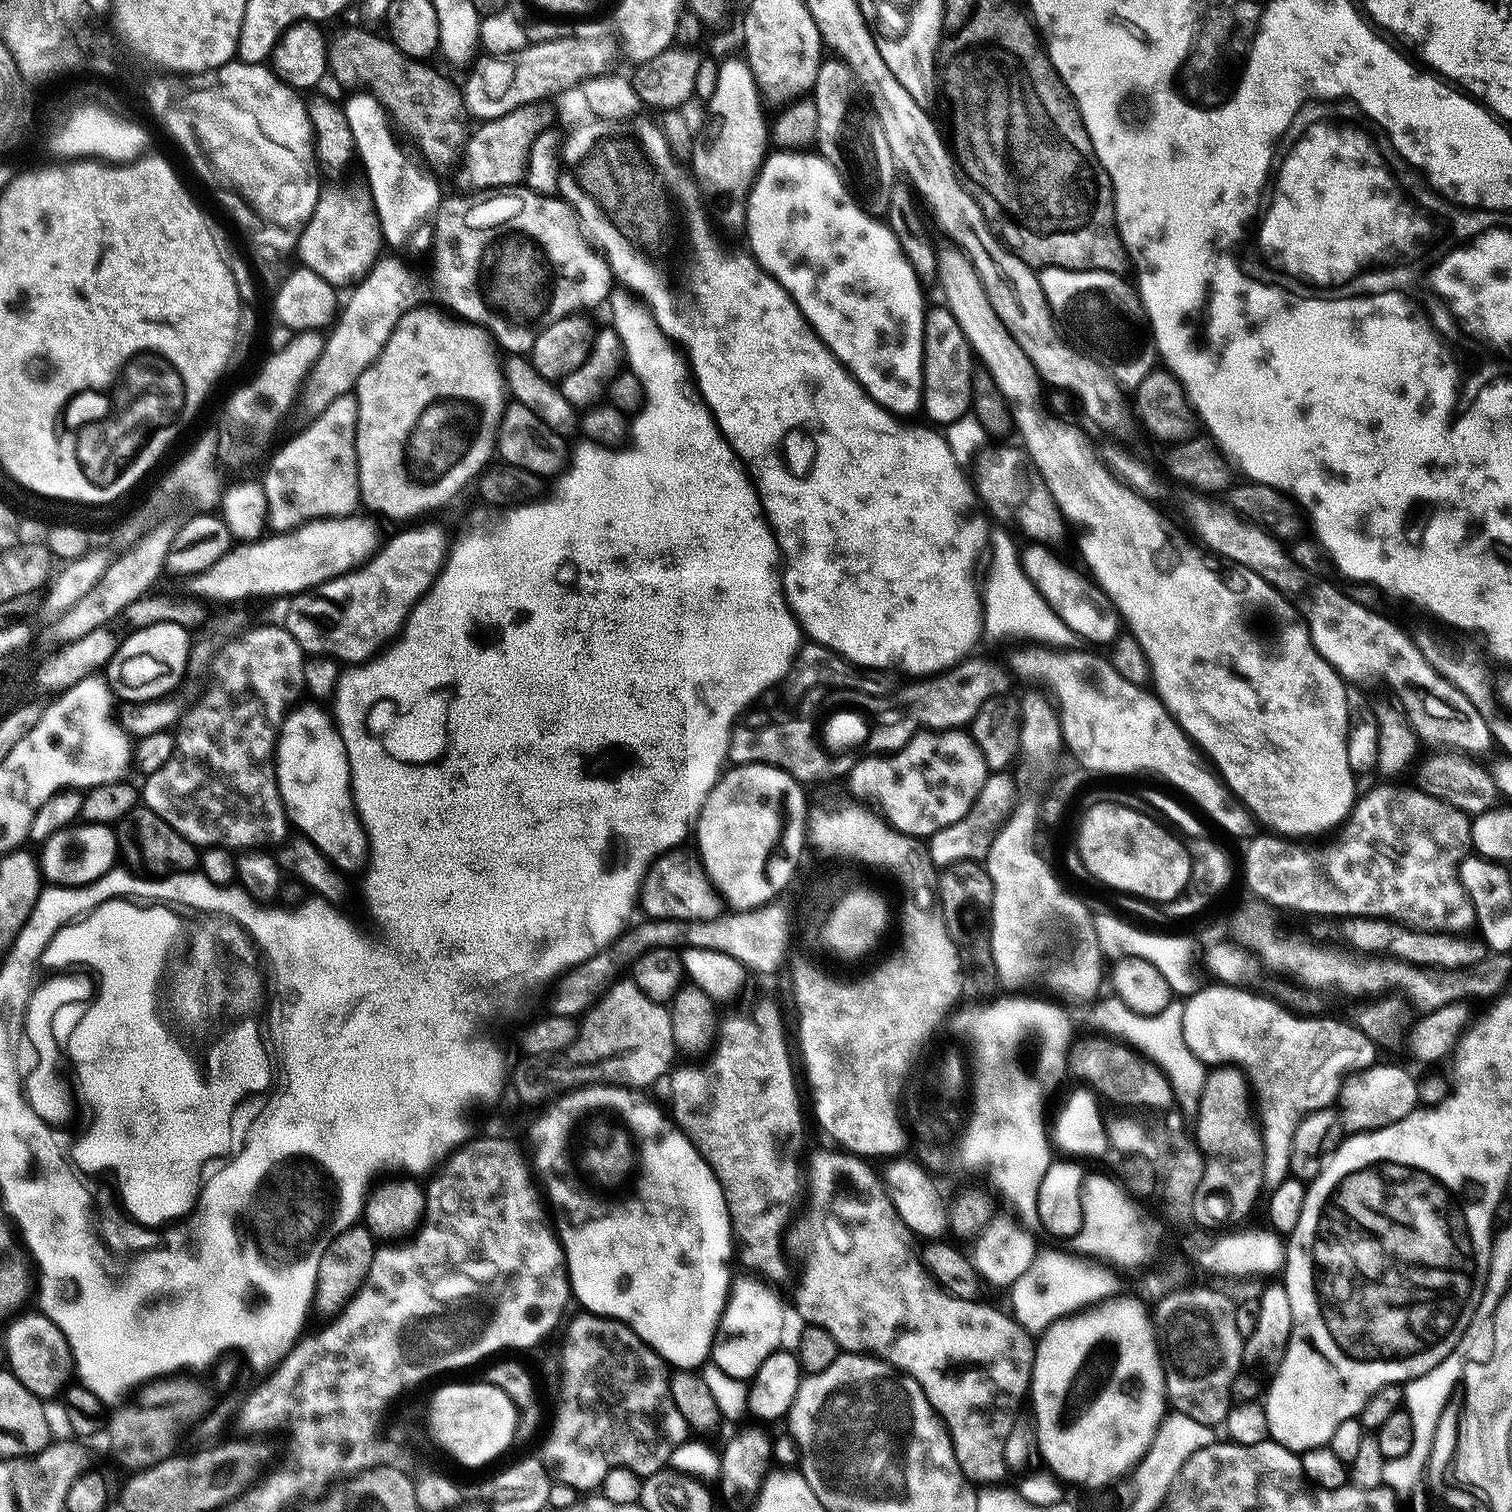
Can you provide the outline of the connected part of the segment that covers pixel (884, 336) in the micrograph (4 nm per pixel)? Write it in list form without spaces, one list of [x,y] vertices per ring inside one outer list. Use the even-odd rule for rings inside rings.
[[[812,150],[798,152],[773,151],[765,156],[760,173],[756,175],[756,181],[748,192],[748,214],[746,217],[746,233],[748,232],[748,244],[751,255],[764,271],[770,273],[775,280],[788,291],[790,298],[800,307],[800,313],[808,320],[808,326],[819,336],[820,341],[832,351],[840,363],[852,373],[853,378],[866,390],[866,394],[874,402],[888,409],[889,412],[908,418],[912,411],[921,407],[924,399],[924,292],[916,272],[906,262],[902,254],[902,246],[898,246],[898,238],[892,233],[891,228],[883,219],[871,216],[856,203],[856,197],[848,191],[848,186],[830,166],[830,162],[823,156]]]

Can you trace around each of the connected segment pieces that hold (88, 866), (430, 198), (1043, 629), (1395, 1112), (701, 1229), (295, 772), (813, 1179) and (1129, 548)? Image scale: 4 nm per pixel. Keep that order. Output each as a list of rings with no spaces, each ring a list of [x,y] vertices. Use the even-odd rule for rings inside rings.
[[[77,822],[70,828],[58,830],[49,840],[43,841],[41,852],[38,852],[38,863],[43,879],[49,885],[62,888],[73,888],[94,882],[94,878],[102,878],[117,863],[118,849],[116,847],[116,834],[109,825],[89,824],[87,822]]]
[[[360,90],[357,96],[343,101],[342,107],[346,114],[346,122],[350,122],[355,155],[358,160],[360,156],[361,162],[364,163],[364,172],[368,175],[366,188],[380,219],[380,232],[389,245],[404,244],[415,234],[420,220],[426,219],[427,216],[429,219],[440,204],[440,184],[434,177],[427,176],[432,174],[425,171],[419,163],[416,165],[400,149],[400,144],[396,141],[397,133],[390,123],[388,113],[371,94]]]
[[[1000,526],[993,527],[990,532],[990,557],[992,556],[992,565],[988,568],[988,581],[983,581],[982,584],[982,599],[984,601],[984,630],[982,633],[983,639],[987,640],[1024,640],[1020,642],[1031,642],[1036,646],[1047,646],[1052,650],[1072,650],[1077,647],[1078,637],[1076,636],[1074,630],[1070,630],[1069,626],[1066,626],[1065,622],[1062,622],[1060,618],[1058,618],[1058,614],[1054,612],[1047,604],[1046,599],[1039,593],[1038,589],[1035,588],[1034,583],[1030,582],[1030,578],[1026,576],[1023,572],[1023,567],[1020,564],[1020,554],[1021,549],[1016,546],[1015,542],[1011,540],[1010,537],[1007,536],[1006,533],[1003,532],[1005,529]]]
[[[1383,1062],[1353,1072],[1344,1080],[1338,1097],[1340,1121],[1344,1123],[1345,1133],[1348,1134],[1373,1132],[1390,1126],[1406,1118],[1406,1114],[1416,1111],[1419,1104],[1417,1077],[1412,1077],[1406,1069],[1399,1068],[1396,1064]]]
[[[649,1099],[645,1104],[640,1104],[640,1112],[644,1112],[644,1120],[636,1116],[636,1108],[628,1108],[628,1144],[624,1148],[632,1148],[624,1160],[620,1160],[620,1192],[612,1196],[616,1200],[616,1208],[612,1208],[612,1224],[608,1224],[608,1204],[604,1204],[604,1224],[591,1224],[588,1222],[588,1208],[584,1212],[564,1212],[564,1224],[554,1224],[554,1227],[560,1238],[560,1245],[564,1248],[564,1264],[568,1267],[568,1287],[571,1295],[580,1303],[579,1307],[586,1312],[593,1312],[599,1316],[610,1316],[613,1320],[621,1320],[628,1325],[642,1342],[646,1342],[654,1351],[663,1358],[665,1364],[669,1366],[697,1366],[703,1365],[706,1358],[711,1357],[712,1343],[716,1341],[716,1330],[720,1327],[720,1319],[724,1313],[724,1307],[728,1301],[728,1289],[731,1288],[734,1279],[734,1271],[728,1263],[734,1260],[734,1237],[732,1234],[732,1223],[730,1214],[726,1206],[726,1198],[722,1194],[722,1186],[718,1178],[714,1178],[714,1170],[698,1154],[698,1150],[686,1138],[682,1129],[676,1127],[670,1119],[669,1113],[659,1108],[659,1103]]]
[[[310,702],[301,708],[293,707],[284,718],[280,727],[280,734],[276,738],[276,781],[280,797],[284,803],[285,813],[291,827],[301,835],[314,842],[324,857],[332,861],[333,868],[341,873],[356,872],[365,867],[369,859],[368,836],[364,826],[356,815],[356,801],[352,799],[352,767],[348,761],[348,751],[340,737],[340,730],[336,727],[333,717],[328,716],[319,708],[319,703]]]
[[[820,1148],[812,1157],[806,1160],[806,1199],[799,1209],[798,1215],[791,1221],[786,1232],[786,1244],[800,1251],[800,1285],[796,1288],[796,1312],[801,1316],[804,1324],[822,1326],[826,1334],[834,1337],[834,1342],[838,1342],[840,1349],[846,1352],[858,1352],[875,1356],[877,1360],[884,1361],[897,1373],[914,1378],[918,1386],[926,1394],[930,1406],[939,1414],[944,1421],[949,1436],[952,1438],[952,1445],[955,1446],[956,1461],[960,1469],[964,1471],[969,1481],[977,1485],[995,1485],[1003,1481],[1003,1476],[1010,1472],[1006,1462],[1006,1438],[1010,1438],[1012,1428],[1018,1422],[1016,1411],[1020,1408],[1020,1403],[1025,1403],[1030,1392],[1032,1382],[1032,1367],[1034,1366],[1034,1354],[1036,1345],[1033,1333],[1027,1332],[1025,1328],[1016,1321],[1015,1316],[1007,1311],[999,1312],[996,1308],[991,1308],[988,1304],[980,1304],[979,1299],[967,1300],[958,1298],[939,1284],[932,1276],[931,1272],[924,1265],[921,1253],[916,1252],[917,1237],[908,1229],[906,1222],[898,1214],[891,1197],[888,1196],[888,1189],[879,1171],[875,1172],[871,1168],[867,1159],[861,1158],[853,1153],[832,1148]]]
[[[955,246],[941,247],[937,251],[936,257],[938,258],[938,270],[936,271],[938,288],[944,291],[943,303],[954,314],[958,326],[962,326],[962,334],[966,334],[968,345],[972,347],[975,359],[982,365],[983,371],[988,372],[990,378],[994,378],[994,382],[998,382],[998,390],[1002,390],[1002,394],[1007,398],[1008,408],[1012,411],[1012,423],[1018,436],[1020,432],[1021,442],[1019,441],[1019,443],[1022,445],[1023,451],[1027,452],[1029,460],[1032,461],[1032,467],[1039,472],[1044,484],[1050,490],[1054,502],[1060,507],[1060,513],[1063,514],[1069,525],[1075,526],[1077,524],[1080,527],[1080,556],[1084,559],[1085,566],[1092,571],[1088,572],[1096,587],[1104,592],[1116,609],[1119,619],[1125,625],[1128,623],[1127,631],[1138,642],[1138,646],[1142,646],[1152,671],[1151,687],[1166,706],[1168,713],[1180,723],[1180,729],[1192,739],[1192,743],[1207,757],[1211,767],[1215,769],[1224,784],[1231,789],[1232,795],[1252,813],[1259,823],[1261,820],[1268,827],[1265,829],[1285,838],[1314,838],[1308,836],[1324,832],[1327,828],[1333,827],[1332,829],[1335,829],[1343,824],[1351,816],[1352,809],[1358,799],[1358,791],[1356,792],[1357,777],[1346,758],[1346,738],[1348,737],[1348,717],[1350,715],[1348,692],[1344,689],[1346,681],[1336,669],[1326,662],[1326,658],[1322,658],[1322,654],[1318,654],[1318,650],[1308,633],[1308,627],[1300,619],[1296,607],[1277,588],[1271,588],[1263,578],[1258,574],[1254,574],[1254,570],[1246,570],[1236,566],[1231,569],[1233,572],[1229,576],[1219,576],[1204,561],[1205,553],[1195,543],[1192,543],[1193,545],[1187,544],[1182,533],[1171,532],[1168,529],[1167,522],[1164,521],[1163,514],[1155,508],[1154,505],[1156,504],[1151,499],[1144,499],[1135,489],[1129,488],[1109,468],[1102,456],[1096,453],[1091,438],[1082,429],[1067,424],[1067,419],[1061,418],[1056,412],[1050,410],[1046,398],[1044,402],[1046,388],[1040,375],[1036,372],[1036,367],[1030,362],[1030,358],[1026,358],[1022,346],[1018,346],[1018,342],[1014,342],[1010,330],[1006,330],[1006,326],[1002,326],[1002,318],[998,318],[998,314],[994,314],[994,306],[990,306],[990,298],[986,296],[986,290],[982,286],[982,278],[978,278],[978,270],[974,270],[972,259],[962,249]]]

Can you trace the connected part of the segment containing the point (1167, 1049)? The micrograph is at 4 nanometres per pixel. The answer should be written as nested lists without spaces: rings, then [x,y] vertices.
[[[1114,994],[1106,996],[1097,999],[1091,1005],[1093,1008],[1088,1020],[1097,1028],[1096,1032],[1123,1042],[1145,1060],[1155,1063],[1169,1080],[1175,1103],[1177,1105],[1180,1103],[1190,1114],[1195,1113],[1202,1098],[1206,1065],[1193,1054],[1190,1046],[1186,1046],[1186,1038],[1182,1034],[1183,1003],[1168,1004],[1166,1010],[1162,1010],[1156,1016],[1140,1016],[1134,1010],[1127,1008]]]

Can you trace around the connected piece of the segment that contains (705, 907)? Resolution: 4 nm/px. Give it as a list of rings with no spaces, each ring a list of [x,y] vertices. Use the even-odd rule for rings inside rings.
[[[673,850],[659,856],[644,875],[644,885],[640,888],[639,907],[644,908],[643,915],[654,920],[712,920],[721,915],[722,897],[712,879],[704,872],[704,866],[695,855],[685,850]]]

